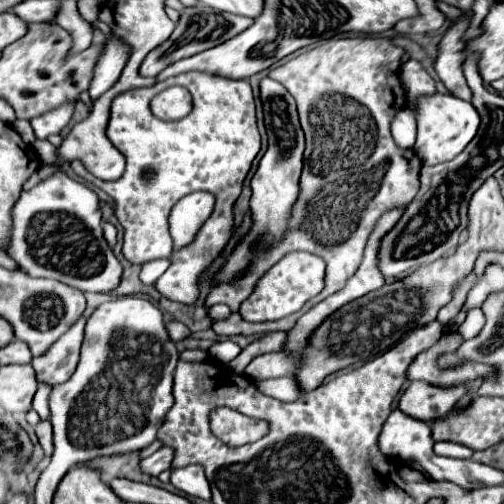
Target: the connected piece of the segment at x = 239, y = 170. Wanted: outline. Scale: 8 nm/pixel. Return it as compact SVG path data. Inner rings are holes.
M186 72L150 88L126 90L112 100L108 138L126 156L126 172L120 180L100 182L76 160L68 162L70 168L86 182L102 188L114 200L114 214L124 228L124 258L132 264L154 258L172 258L172 266L156 282L156 288L170 300L192 304L198 298L198 274L218 256L218 252L222 252L232 234L232 204L240 196L242 180L260 152L256 106L250 84L246 80L216 78L204 72ZM168 86L184 86L192 94L192 112L182 120L164 122L150 112L150 100ZM144 168L154 170L154 176L148 182L142 178ZM196 190L216 194L216 210L200 228L192 244L172 252L168 216L182 196Z

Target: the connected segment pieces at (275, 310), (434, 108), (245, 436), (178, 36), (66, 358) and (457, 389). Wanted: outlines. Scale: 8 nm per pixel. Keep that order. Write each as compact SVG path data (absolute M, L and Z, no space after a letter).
M308 252L288 254L264 274L264 278L258 282L252 296L246 302L242 302L240 314L248 322L280 320L280 318L296 312L296 310L300 310L322 288L324 288L324 260L314 256L314 254L308 254Z
M434 94L434 96L420 98L418 102L418 140L414 144L414 152L428 166L448 162L456 158L468 146L468 142L478 132L478 126L480 126L480 116L476 108L466 100L460 100L452 94Z
M216 408L212 412L210 426L212 426L212 432L230 446L242 446L248 442L256 442L268 432L266 422L242 416L228 408Z
M198 4L194 8L184 8L184 12L180 14L180 20L174 28L174 32L170 34L170 38L166 42L162 42L160 46L156 46L140 64L140 76L158 76L164 68L168 68L172 62L178 62L182 58L194 56L202 50L214 48L234 36L238 36L240 32L244 32L248 26L252 24L252 18L246 16L236 16L236 14L228 14L228 12L216 12L204 4Z
M80 316L68 328L68 332L50 346L50 350L44 356L32 360L38 382L56 386L66 382L74 374L80 358L80 346L84 340L84 326L86 326L86 318Z
M418 380L410 382L410 386L404 390L398 408L412 418L432 422L434 418L448 414L466 392L468 392L466 384L440 388L424 380Z

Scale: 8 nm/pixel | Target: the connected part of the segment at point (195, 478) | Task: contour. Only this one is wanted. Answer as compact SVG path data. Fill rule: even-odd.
M190 464L184 468L172 470L170 482L188 496L198 496L204 500L210 500L210 484L206 480L204 468L200 464Z

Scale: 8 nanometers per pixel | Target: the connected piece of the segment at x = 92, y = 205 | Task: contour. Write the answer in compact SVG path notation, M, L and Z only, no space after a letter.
M60 170L54 176L50 176L48 180L34 186L32 190L22 192L12 210L12 218L14 218L14 228L12 228L12 240L10 240L8 254L30 276L52 278L52 280L64 282L68 286L74 286L82 292L108 292L120 284L122 266L116 260L108 242L104 240L98 196L86 184L72 180L70 176L64 174L63 170Z

